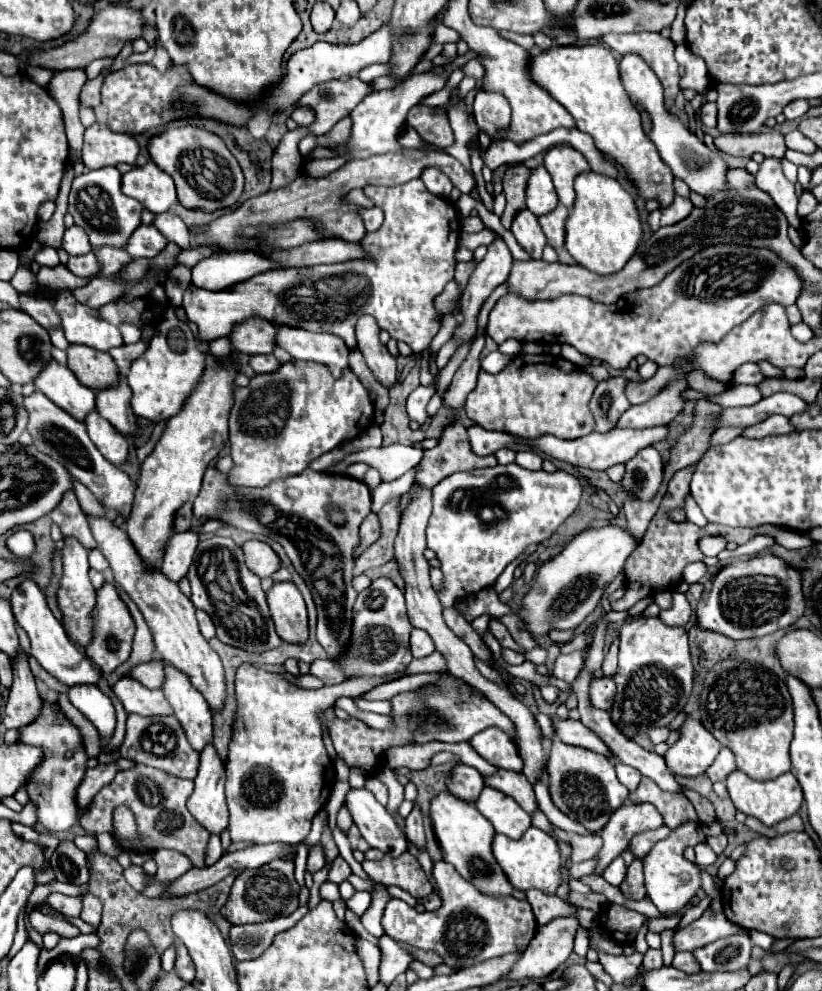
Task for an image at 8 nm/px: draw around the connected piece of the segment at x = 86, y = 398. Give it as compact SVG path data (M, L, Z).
M52 359L36 377L34 381L36 389L40 389L48 399L56 401L64 411L72 413L72 417L84 421L84 417L94 411L96 405L96 393L88 387L84 387L74 373L60 365L56 359Z

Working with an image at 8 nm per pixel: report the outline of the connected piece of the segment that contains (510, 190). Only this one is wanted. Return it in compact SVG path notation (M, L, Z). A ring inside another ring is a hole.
M524 165L512 167L504 173L502 181L504 181L504 195L506 195L506 211L500 219L504 229L510 229L516 213L526 207L524 205L524 187L526 187L528 177L530 177L530 169Z

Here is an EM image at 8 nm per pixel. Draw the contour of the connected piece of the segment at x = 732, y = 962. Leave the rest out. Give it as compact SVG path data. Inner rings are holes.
M746 933L716 939L694 951L702 971L736 971L750 963L752 941Z

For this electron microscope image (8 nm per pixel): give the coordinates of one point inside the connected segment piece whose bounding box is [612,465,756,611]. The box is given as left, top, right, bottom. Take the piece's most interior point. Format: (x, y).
(667, 547)

